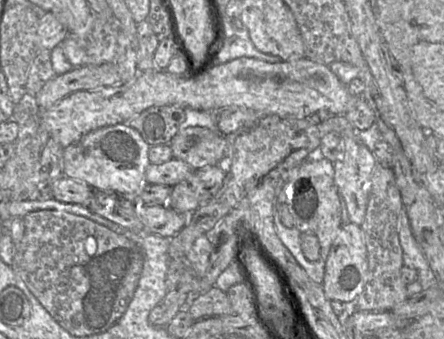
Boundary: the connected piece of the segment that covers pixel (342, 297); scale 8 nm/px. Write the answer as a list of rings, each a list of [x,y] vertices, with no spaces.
[[[348,223],[341,226],[333,241],[326,261],[322,287],[330,301],[355,302],[364,289],[368,274],[368,253],[365,236],[360,226]]]

